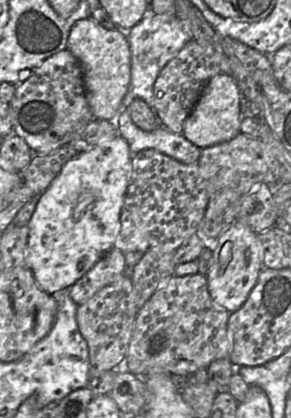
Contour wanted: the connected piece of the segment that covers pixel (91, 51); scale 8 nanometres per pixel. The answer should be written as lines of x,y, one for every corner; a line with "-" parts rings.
90,18
81,19
71,28
67,48
80,64
93,119
115,120
131,79
131,52
127,32
120,29
106,30

